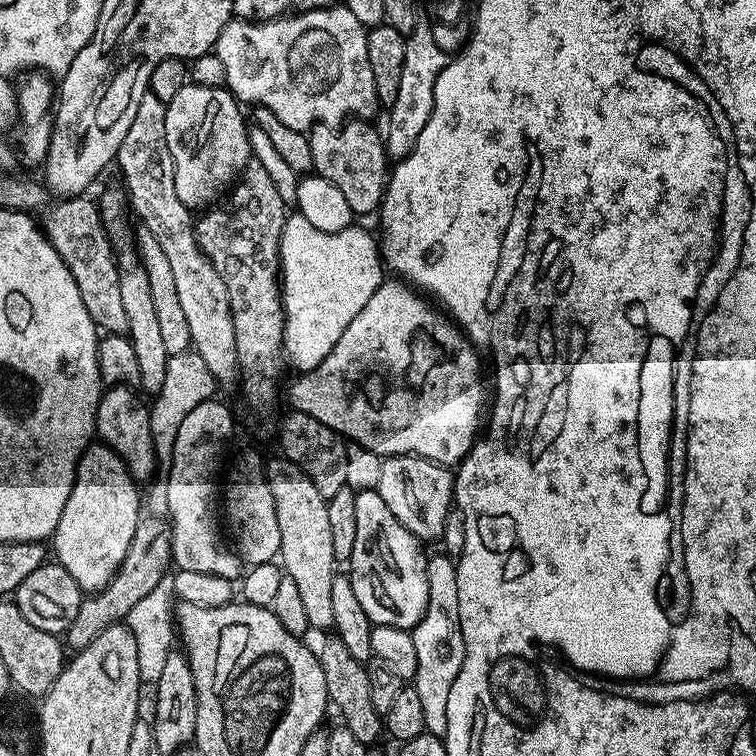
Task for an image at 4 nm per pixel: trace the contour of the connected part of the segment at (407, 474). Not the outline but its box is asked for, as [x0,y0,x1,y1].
[375,456,454,541]

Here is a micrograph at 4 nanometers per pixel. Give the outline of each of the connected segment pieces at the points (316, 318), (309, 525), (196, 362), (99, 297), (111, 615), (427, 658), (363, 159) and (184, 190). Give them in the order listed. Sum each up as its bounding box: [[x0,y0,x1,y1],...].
[[278,214,386,374],[266,458,338,629],[148,350,217,465],[42,194,128,334],[66,518,173,653],[410,554,466,738],[307,118,390,217],[166,82,252,210]]

